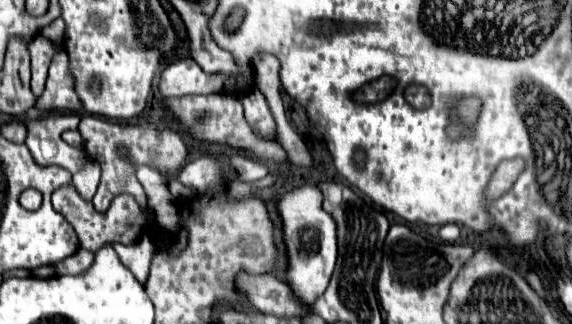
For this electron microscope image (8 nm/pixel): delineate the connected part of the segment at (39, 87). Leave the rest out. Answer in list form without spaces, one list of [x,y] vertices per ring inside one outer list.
[[[35,36],[29,42],[29,54],[31,54],[31,90],[39,98],[45,90],[45,78],[51,58],[57,52],[63,50],[63,44],[54,44],[51,40],[45,40],[45,36]]]

